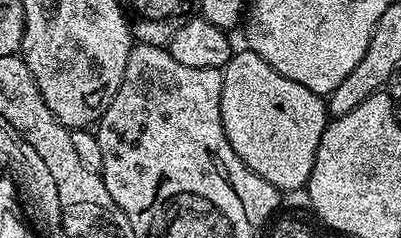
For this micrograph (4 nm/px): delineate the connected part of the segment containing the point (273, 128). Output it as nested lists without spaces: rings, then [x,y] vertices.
[[[247,48],[241,50],[241,54],[240,51],[233,53],[232,58],[222,67],[222,124],[226,140],[230,140],[230,148],[238,152],[242,164],[246,164],[250,172],[262,176],[262,180],[274,184],[276,190],[303,191],[308,185],[314,160],[318,156],[322,132],[330,121],[325,99],[310,92],[310,88],[302,88],[302,84],[294,84],[294,80],[286,80],[286,76],[274,72],[274,68],[270,68],[270,64],[266,64],[266,60],[262,60],[262,56],[254,51]]]

